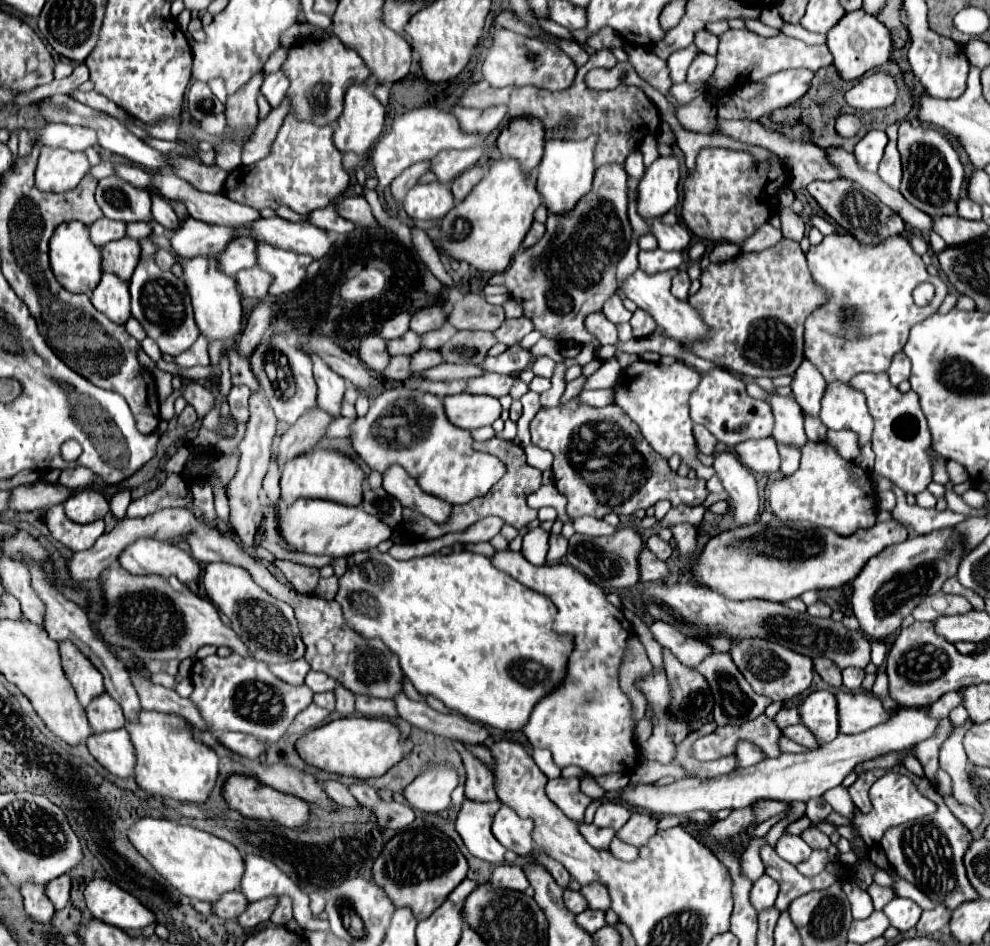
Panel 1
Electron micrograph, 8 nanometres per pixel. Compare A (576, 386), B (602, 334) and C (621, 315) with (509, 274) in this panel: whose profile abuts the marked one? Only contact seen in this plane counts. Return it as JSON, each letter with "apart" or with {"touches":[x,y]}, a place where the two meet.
{"A":"apart","B":{"touches":[587,316]},"C":{"touches":[607,298]}}

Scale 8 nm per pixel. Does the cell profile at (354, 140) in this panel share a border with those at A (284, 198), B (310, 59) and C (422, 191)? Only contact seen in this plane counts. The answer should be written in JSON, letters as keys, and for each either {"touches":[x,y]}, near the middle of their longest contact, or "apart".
{"A":{"touches":[334,143]},"B":{"touches":[343,100]},"C":"apart"}

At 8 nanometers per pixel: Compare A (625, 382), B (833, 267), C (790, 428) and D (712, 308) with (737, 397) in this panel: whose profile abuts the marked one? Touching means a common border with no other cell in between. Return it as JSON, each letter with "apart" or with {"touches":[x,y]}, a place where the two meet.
{"A":{"touches":[690,397]},"B":"apart","C":{"touches":[772,416]},"D":{"touches":[728,369]}}

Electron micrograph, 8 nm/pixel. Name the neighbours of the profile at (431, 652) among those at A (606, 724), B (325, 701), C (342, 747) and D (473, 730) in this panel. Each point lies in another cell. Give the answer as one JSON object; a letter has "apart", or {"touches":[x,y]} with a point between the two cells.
{"A":{"touches":[551,627]},"B":"apart","C":"apart","D":{"touches":[471,720]}}

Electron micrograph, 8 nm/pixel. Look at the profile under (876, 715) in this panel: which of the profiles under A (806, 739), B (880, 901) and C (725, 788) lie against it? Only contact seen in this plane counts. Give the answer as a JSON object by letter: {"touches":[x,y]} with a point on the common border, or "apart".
{"A":"apart","B":"apart","C":{"touches":[866,730]}}

